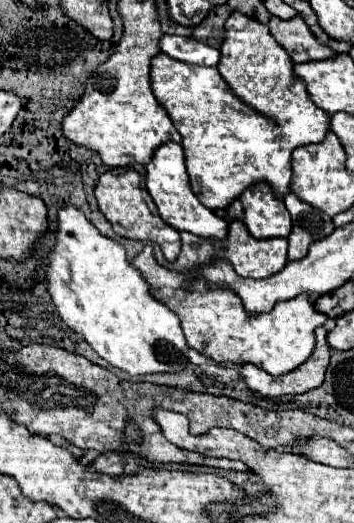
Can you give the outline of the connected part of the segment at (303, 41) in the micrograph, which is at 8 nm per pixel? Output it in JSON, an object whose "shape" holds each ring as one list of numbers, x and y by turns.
{"shape":[[272,16,268,28,276,38,276,42,290,54,290,58,296,64,310,60,326,60,336,56,334,50,330,50,328,46,320,44,318,38,314,38,302,16,294,16,292,20,282,20]]}

